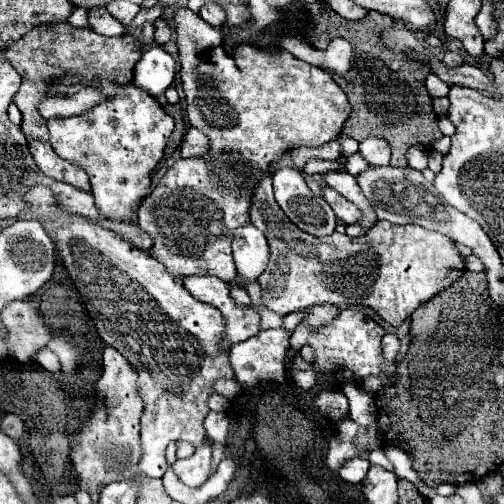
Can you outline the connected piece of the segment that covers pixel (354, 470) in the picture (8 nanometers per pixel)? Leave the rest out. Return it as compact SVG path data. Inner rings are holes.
M354 457L352 461L348 461L348 465L344 465L344 469L340 469L340 477L348 483L362 483L369 468L370 462L368 459Z

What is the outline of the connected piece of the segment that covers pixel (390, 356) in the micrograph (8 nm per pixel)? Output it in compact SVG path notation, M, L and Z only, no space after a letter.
M388 333L388 335L382 337L382 355L384 355L384 363L386 365L390 365L390 363L396 361L398 349L400 349L400 341L398 341L396 335Z

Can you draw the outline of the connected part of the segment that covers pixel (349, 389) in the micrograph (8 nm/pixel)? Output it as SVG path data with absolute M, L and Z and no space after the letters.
M352 383L340 385L340 389L346 395L349 402L349 414L358 425L368 425L368 421L376 415L374 397L358 391L358 387Z

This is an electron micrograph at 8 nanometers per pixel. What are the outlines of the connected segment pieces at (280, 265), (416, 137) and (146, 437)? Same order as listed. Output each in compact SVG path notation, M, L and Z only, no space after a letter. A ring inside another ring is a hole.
M264 173L258 179L248 213L250 213L250 223L256 225L266 235L270 245L270 261L264 273L258 277L258 283L262 287L262 299L266 307L276 311L278 315L302 311L316 303L332 303L340 309L348 305L368 305L386 323L400 325L420 305L440 295L464 273L464 257L458 253L456 243L446 235L422 229L418 225L392 225L388 221L378 221L368 233L360 237L348 237L340 233L332 233L326 237L312 237L304 233L278 207L272 193L270 173Z
M326 1L308 3L306 7L312 17L308 39L314 47L326 49L330 39L342 37L348 39L354 49L350 73L346 77L334 75L336 83L348 95L348 101L352 105L352 115L344 123L344 133L356 141L364 141L368 137L386 139L392 149L390 163L396 167L406 165L406 153L410 147L432 151L432 143L440 139L442 133L438 129L438 115L432 109L432 97L424 87L430 69L424 69L424 65L412 61L410 57L396 57L390 49L384 47L384 43L380 41L380 29L384 27L382 19L388 17L370 11L360 21L348 21L334 13Z
M36 187L28 191L28 203L30 211L42 221L46 233L54 239L58 245L58 251L64 259L64 265L76 285L76 289L82 295L82 301L90 313L90 317L96 323L98 335L104 339L104 343L112 345L132 365L136 365L140 375L140 395L146 403L144 415L142 415L142 457L138 463L140 477L152 477L162 479L166 471L166 445L172 439L184 439L192 443L194 447L200 447L206 439L204 431L204 417L208 413L206 399L212 393L212 383L220 377L232 377L232 369L228 365L226 353L216 353L216 341L220 341L220 333L224 333L224 319L222 313L202 301L196 301L184 285L174 281L164 265L156 259L152 259L146 251L136 249L134 245L128 245L122 237L116 237L116 233L102 229L100 225L92 225L90 219L72 215L68 211L58 209L52 191L46 187Z

